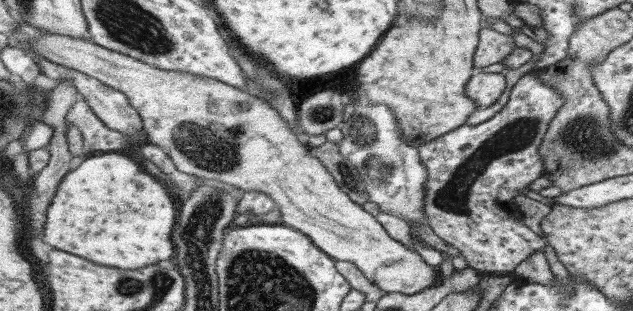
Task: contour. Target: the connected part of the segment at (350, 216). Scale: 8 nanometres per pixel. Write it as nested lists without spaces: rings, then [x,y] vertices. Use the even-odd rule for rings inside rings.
[[[53,32],[34,33],[29,47],[33,47],[51,63],[84,72],[103,84],[124,92],[142,116],[148,138],[170,155],[180,174],[218,180],[245,192],[269,193],[276,206],[281,209],[283,224],[304,232],[323,252],[334,259],[355,264],[371,283],[382,288],[385,294],[415,295],[442,282],[438,268],[428,264],[420,253],[405,246],[403,242],[391,238],[385,226],[373,214],[363,210],[363,205],[341,190],[327,166],[313,156],[312,148],[305,144],[294,129],[289,128],[286,120],[267,100],[213,78],[193,76],[179,70],[161,70],[134,60],[133,56],[105,48],[92,40],[71,38]]]

